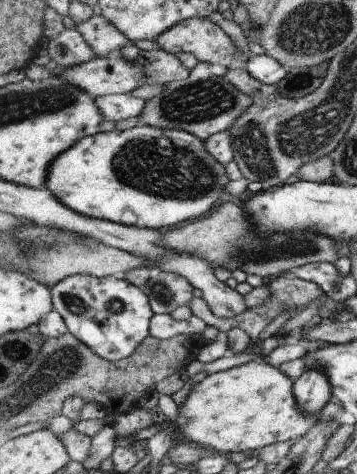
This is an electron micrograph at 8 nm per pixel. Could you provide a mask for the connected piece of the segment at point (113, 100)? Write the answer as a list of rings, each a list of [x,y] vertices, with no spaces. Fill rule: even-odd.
[[[126,94],[106,95],[96,99],[96,108],[106,121],[120,121],[127,118],[140,116],[146,108],[148,100]]]

